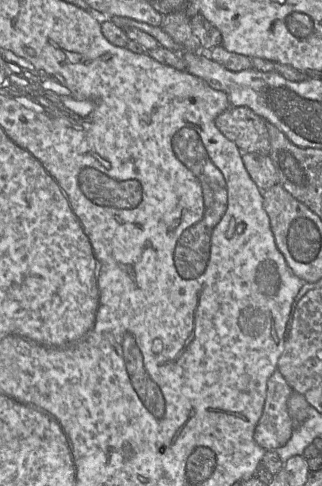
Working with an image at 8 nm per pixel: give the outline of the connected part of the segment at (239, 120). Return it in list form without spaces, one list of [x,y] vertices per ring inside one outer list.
[[[230,106],[215,119],[222,134],[233,141],[243,153],[270,153],[270,136],[265,119],[249,107]]]

